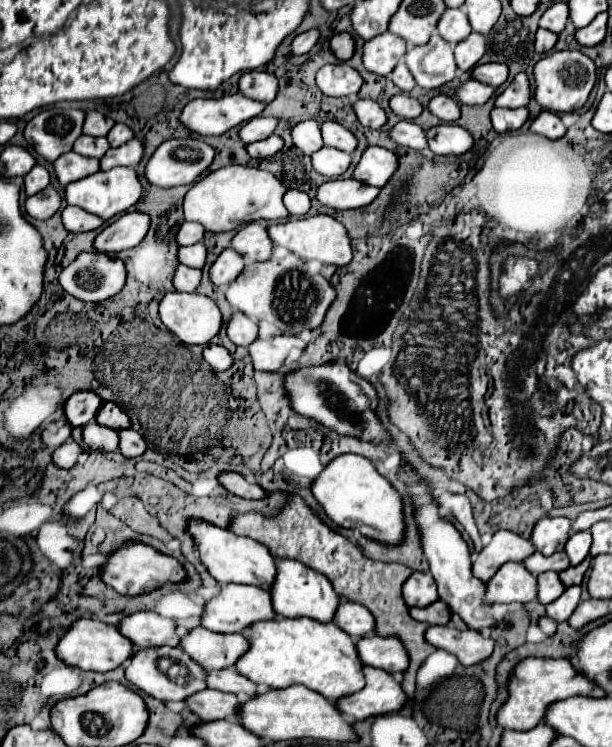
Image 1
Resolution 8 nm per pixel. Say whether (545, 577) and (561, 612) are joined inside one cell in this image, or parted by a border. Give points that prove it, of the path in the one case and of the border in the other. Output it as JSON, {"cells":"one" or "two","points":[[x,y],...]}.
{"cells":"two","points":[[546,605],[548,605],[550,602],[554,602],[556,598],[559,598],[564,593],[564,590],[566,590],[566,587]]}

